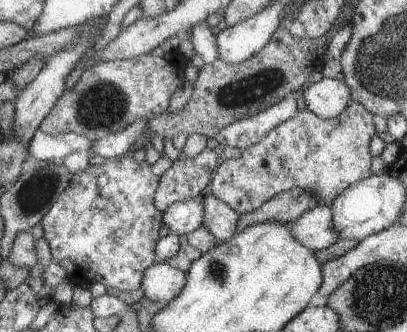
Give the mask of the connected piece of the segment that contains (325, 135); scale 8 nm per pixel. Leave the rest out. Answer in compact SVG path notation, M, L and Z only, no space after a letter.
M352 100L339 116L332 119L322 119L309 110L298 112L271 130L259 144L241 150L240 158L222 158L221 165L217 167L211 179L208 192L234 208L240 215L254 211L274 196L295 187L310 191L318 201L317 205L330 207L333 199L340 192L373 175L371 173L373 156L369 143L375 133L373 115L357 101Z

